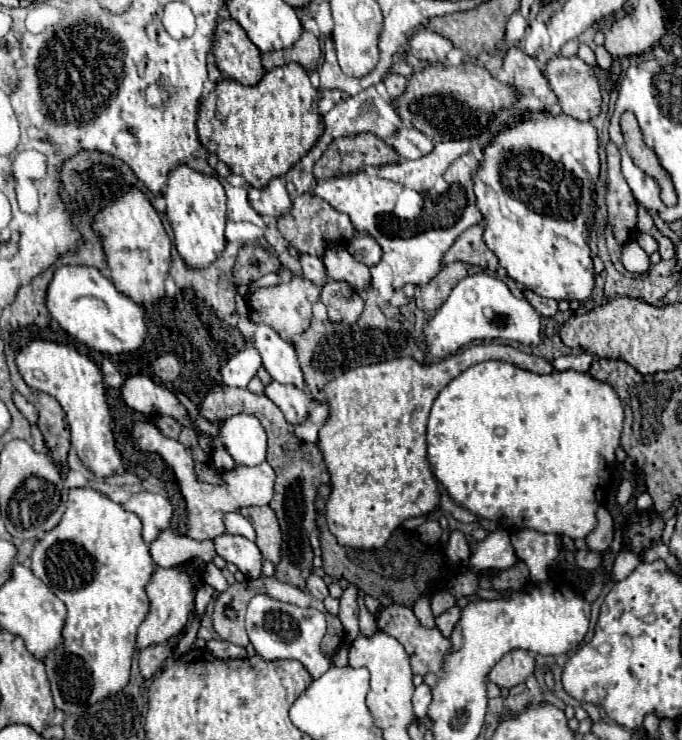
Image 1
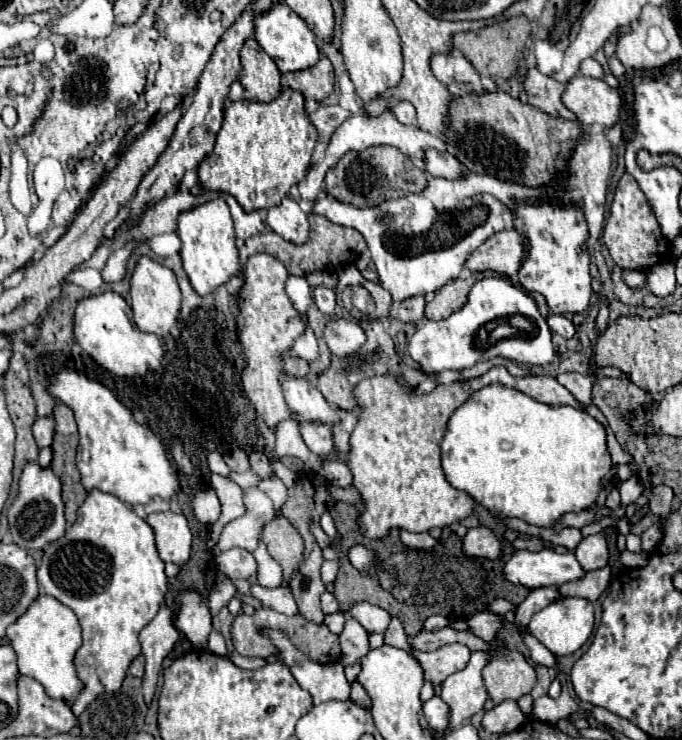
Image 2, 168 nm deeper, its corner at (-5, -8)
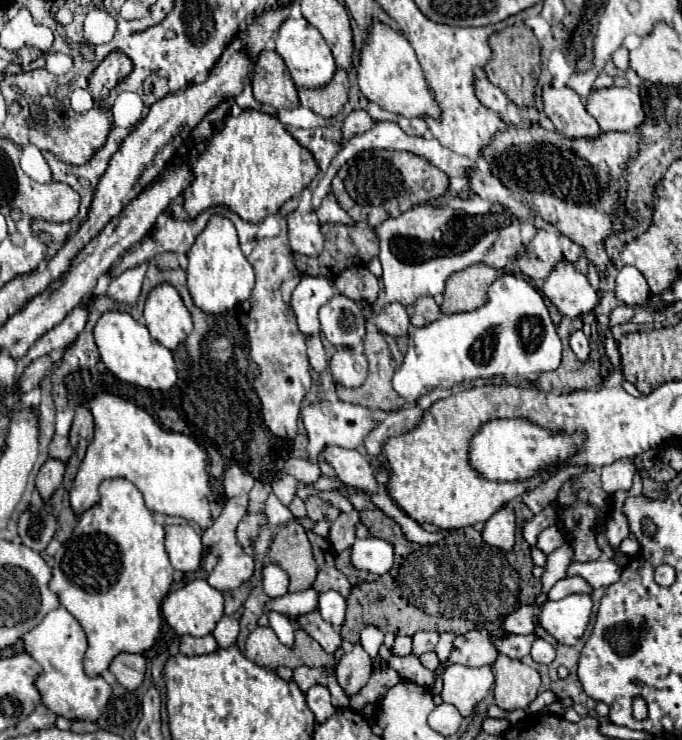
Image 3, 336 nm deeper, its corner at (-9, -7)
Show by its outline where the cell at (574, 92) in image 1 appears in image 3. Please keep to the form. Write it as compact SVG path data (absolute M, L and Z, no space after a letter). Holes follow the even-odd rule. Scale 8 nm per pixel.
M593 89L585 99L585 109L599 123L601 131L637 131L643 123L643 103L635 89Z

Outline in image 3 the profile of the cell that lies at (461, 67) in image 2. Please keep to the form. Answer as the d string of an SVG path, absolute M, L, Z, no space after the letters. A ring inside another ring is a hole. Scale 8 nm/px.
M477 77L477 79L473 81L473 89L475 89L477 99L479 99L487 109L497 111L499 115L505 113L505 107L507 107L507 103L509 103L509 99L507 99L505 93L503 93L499 87L495 87L487 77Z

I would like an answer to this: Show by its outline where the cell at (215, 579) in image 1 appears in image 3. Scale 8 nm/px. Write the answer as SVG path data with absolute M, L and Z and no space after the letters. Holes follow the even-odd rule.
M277 611L269 613L269 625L273 627L275 635L279 637L279 641L283 645L293 645L293 625L289 623L289 619Z

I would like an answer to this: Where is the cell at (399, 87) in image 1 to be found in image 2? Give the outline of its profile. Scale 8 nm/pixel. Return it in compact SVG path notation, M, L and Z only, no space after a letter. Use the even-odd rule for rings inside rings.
M399 102L399 104L393 108L393 114L395 114L395 118L397 118L401 124L407 124L407 126L415 126L415 124L417 124L415 108L413 108L413 104L409 104L409 102Z

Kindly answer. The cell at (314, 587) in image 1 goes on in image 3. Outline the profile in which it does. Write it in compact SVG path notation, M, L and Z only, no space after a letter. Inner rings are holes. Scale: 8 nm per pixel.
M325 591L319 595L319 611L325 621L339 629L345 619L345 599L337 591Z

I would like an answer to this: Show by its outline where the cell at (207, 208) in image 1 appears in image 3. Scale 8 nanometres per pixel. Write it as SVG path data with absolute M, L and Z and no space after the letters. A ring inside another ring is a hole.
M219 213L211 215L205 229L195 237L193 247L189 249L187 257L189 257L187 287L199 309L211 315L221 315L227 309L235 307L239 301L249 299L253 283L255 283L253 267L241 253L235 225L227 217Z

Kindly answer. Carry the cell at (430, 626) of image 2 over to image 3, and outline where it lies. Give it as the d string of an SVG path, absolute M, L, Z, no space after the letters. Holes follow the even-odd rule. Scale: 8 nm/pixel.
M419 631L413 635L413 653L421 655L425 651L433 651L437 641L439 641L437 631Z

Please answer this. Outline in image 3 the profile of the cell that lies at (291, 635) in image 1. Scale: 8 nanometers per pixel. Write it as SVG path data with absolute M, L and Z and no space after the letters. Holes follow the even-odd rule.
M313 685L307 691L307 705L315 713L315 723L325 721L335 711L335 707L331 705L331 699L329 699L329 689L325 685Z

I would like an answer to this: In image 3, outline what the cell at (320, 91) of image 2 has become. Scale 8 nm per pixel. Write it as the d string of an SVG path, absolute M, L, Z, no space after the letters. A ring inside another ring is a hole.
M339 67L337 75L333 75L333 79L325 87L317 87L317 91L305 91L303 87L299 87L299 101L303 107L309 107L311 111L323 115L325 119L331 119L345 105L347 93L349 93L347 73L343 67Z

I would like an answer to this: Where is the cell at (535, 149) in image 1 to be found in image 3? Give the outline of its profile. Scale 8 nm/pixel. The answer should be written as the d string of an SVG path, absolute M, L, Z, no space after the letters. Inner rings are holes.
M565 257L557 261L551 275L543 281L541 291L553 301L561 315L571 319L589 313L599 303L599 297L587 275L581 273L577 265L569 263Z

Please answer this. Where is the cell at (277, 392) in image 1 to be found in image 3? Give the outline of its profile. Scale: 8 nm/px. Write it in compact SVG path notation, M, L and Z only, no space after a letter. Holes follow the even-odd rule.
M327 445L323 451L319 451L319 457L321 455L325 455L325 461L335 469L335 475L347 487L357 487L369 493L377 493L373 467L369 465L367 457L361 451Z

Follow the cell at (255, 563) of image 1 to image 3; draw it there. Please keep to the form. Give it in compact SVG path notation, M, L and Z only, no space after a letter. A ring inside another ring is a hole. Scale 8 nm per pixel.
M229 465L225 469L225 475L223 475L223 489L226 500L223 502L222 513L215 519L215 523L209 529L203 531L203 545L205 547L211 545L211 551L219 557L219 563L213 569L213 573L209 575L207 583L211 587L219 589L219 591L235 589L235 587L239 587L241 583L245 583L253 575L253 567L255 567L253 557L243 551L243 547L237 543L236 538L236 529L247 511L247 495L251 491L253 483L255 483L255 479L251 477L249 471L245 471L245 469L237 467L237 465Z

